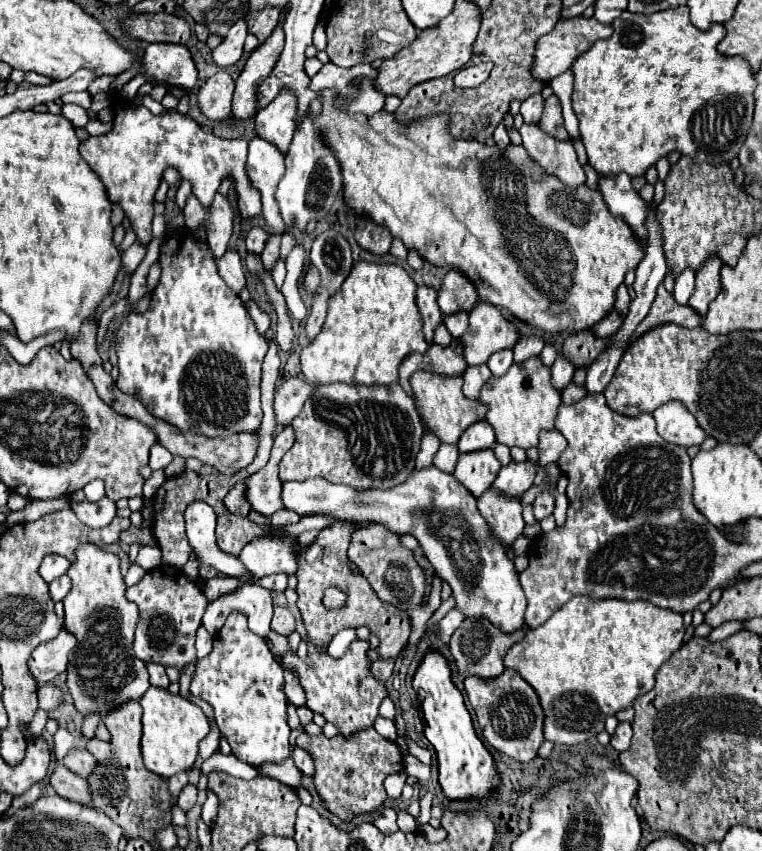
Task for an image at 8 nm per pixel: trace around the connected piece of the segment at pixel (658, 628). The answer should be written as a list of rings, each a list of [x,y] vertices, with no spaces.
[[[573,597],[569,603],[565,603],[561,609],[557,609],[557,613],[553,613],[543,625],[529,629],[527,637],[521,643],[515,643],[507,655],[505,655],[505,667],[509,669],[517,669],[521,673],[521,677],[525,677],[525,681],[529,681],[529,685],[533,685],[533,689],[537,689],[537,695],[541,697],[541,705],[545,709],[545,739],[553,741],[553,743],[563,743],[563,745],[577,745],[587,741],[589,737],[595,737],[597,733],[603,731],[605,727],[605,719],[609,715],[615,715],[621,709],[627,709],[633,705],[633,701],[647,693],[649,689],[653,689],[655,685],[655,673],[657,669],[681,647],[681,641],[685,637],[685,623],[683,623],[683,615],[681,613],[673,613],[671,609],[663,609],[657,607],[649,601],[625,601],[625,599],[599,599],[599,601],[591,601],[589,597]]]

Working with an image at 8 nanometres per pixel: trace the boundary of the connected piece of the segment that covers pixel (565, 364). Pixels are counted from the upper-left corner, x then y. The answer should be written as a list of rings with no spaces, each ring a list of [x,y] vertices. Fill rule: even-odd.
[[[559,353],[553,367],[551,367],[551,373],[553,373],[553,385],[557,385],[557,389],[563,389],[571,381],[571,377],[575,373],[575,365],[571,363],[569,357]]]

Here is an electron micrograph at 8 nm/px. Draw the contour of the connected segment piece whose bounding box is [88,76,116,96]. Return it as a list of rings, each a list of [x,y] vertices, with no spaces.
[[[102,76],[96,79],[88,88],[91,96],[95,96],[100,92],[107,92],[109,85],[115,80],[116,76]]]

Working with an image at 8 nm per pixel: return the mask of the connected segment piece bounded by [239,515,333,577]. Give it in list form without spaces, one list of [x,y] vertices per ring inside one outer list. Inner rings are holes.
[[[305,515],[301,517],[301,521],[297,525],[279,525],[279,527],[271,527],[273,533],[255,537],[249,545],[243,547],[243,551],[239,553],[241,563],[255,575],[255,577],[265,577],[271,573],[297,573],[297,561],[299,561],[299,535],[303,531],[321,531],[325,527],[329,527],[333,523],[333,517],[329,515]]]

